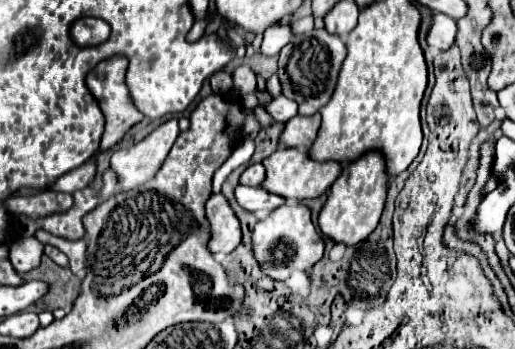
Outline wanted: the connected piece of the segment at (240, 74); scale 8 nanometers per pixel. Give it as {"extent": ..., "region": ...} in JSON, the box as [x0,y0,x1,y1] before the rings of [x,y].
{"extent":[234,65,256,93],"region":[[[242,65],[234,71],[234,87],[240,89],[242,93],[254,93],[256,91],[256,75],[252,73],[250,67]]]}

